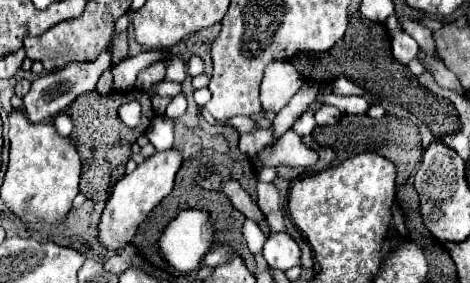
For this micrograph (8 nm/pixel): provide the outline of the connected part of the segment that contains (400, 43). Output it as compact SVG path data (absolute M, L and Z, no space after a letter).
M394 30L390 38L392 38L392 56L394 56L394 60L398 60L400 64L406 66L410 60L416 58L420 48L418 48L418 44L412 36L408 36L402 30Z

